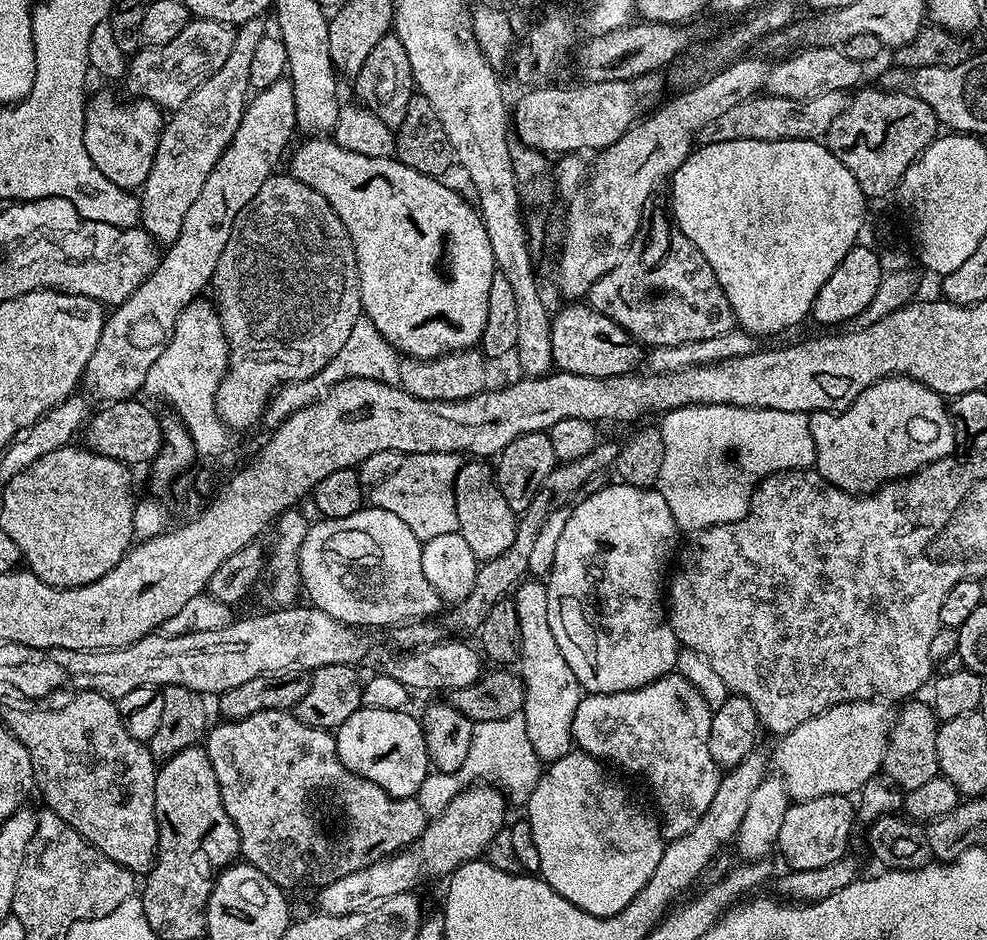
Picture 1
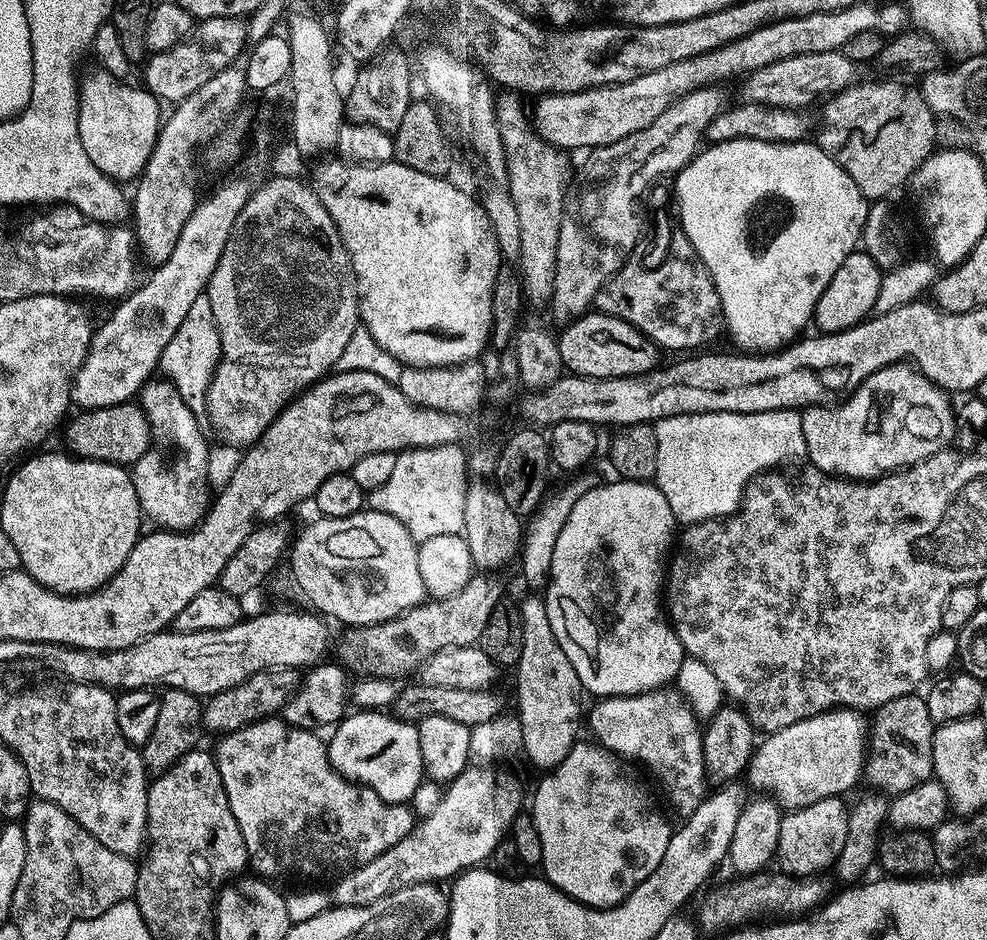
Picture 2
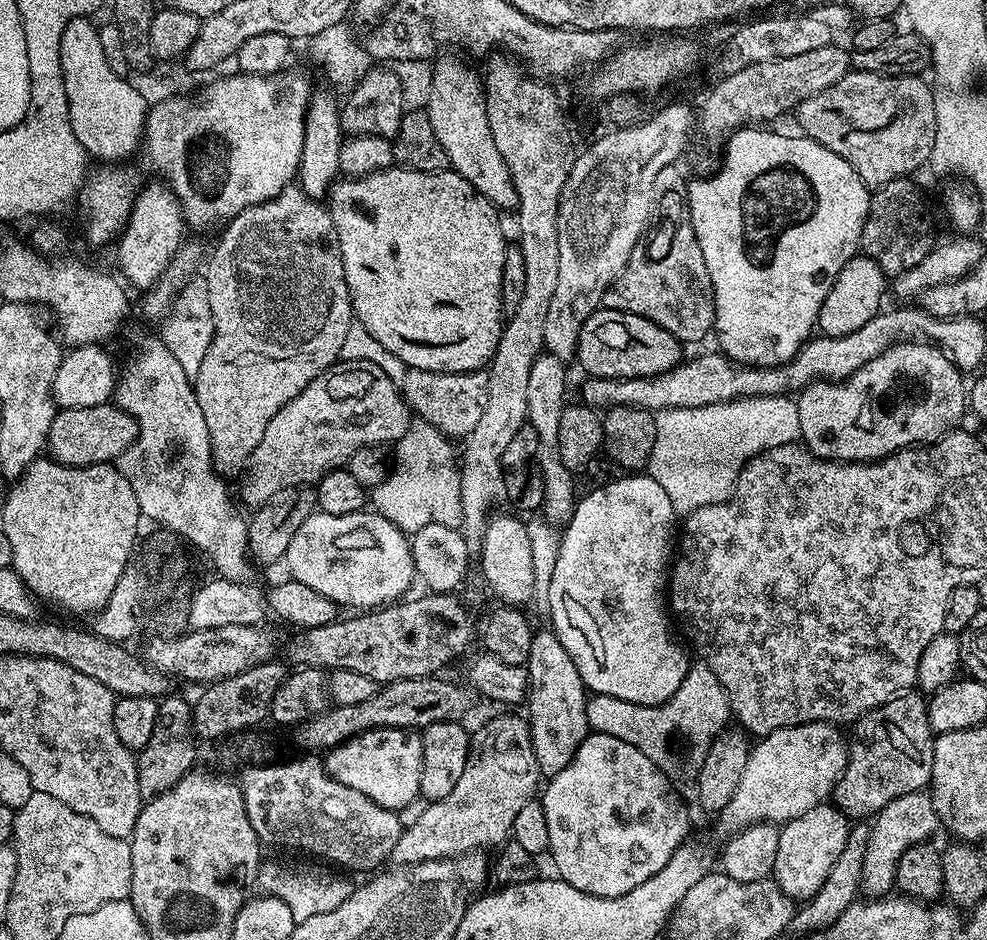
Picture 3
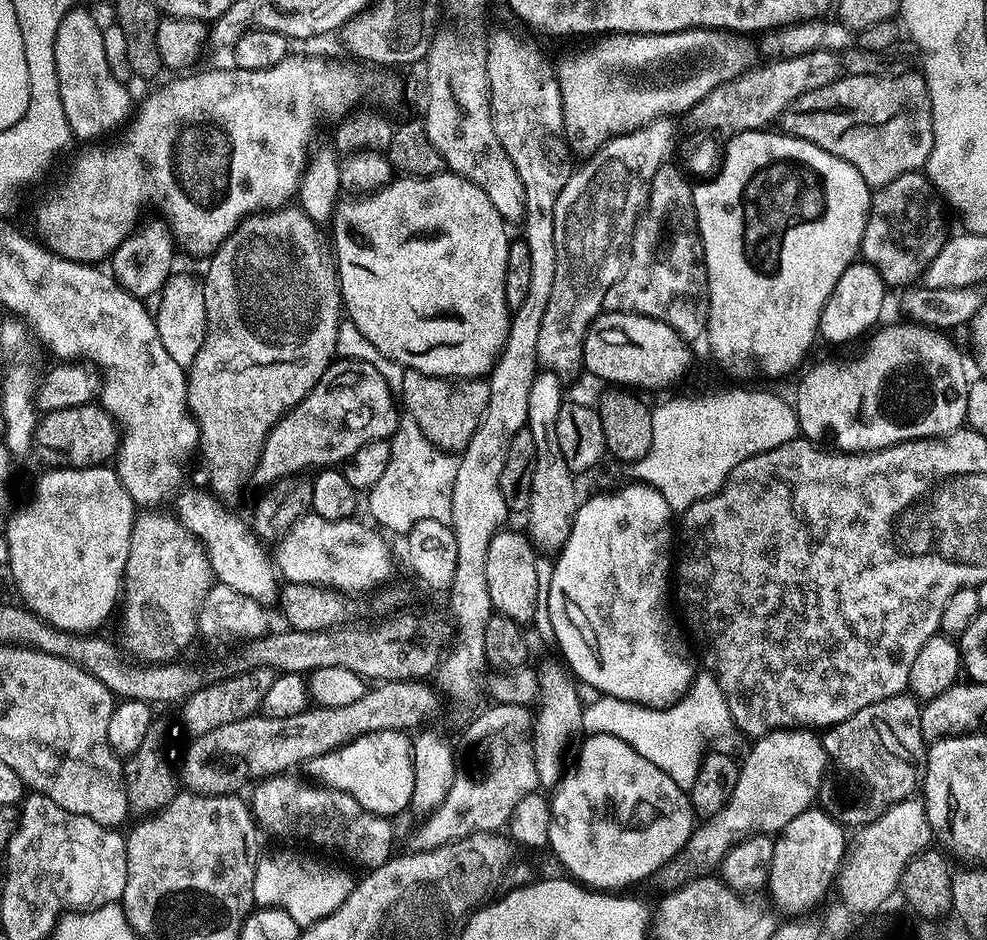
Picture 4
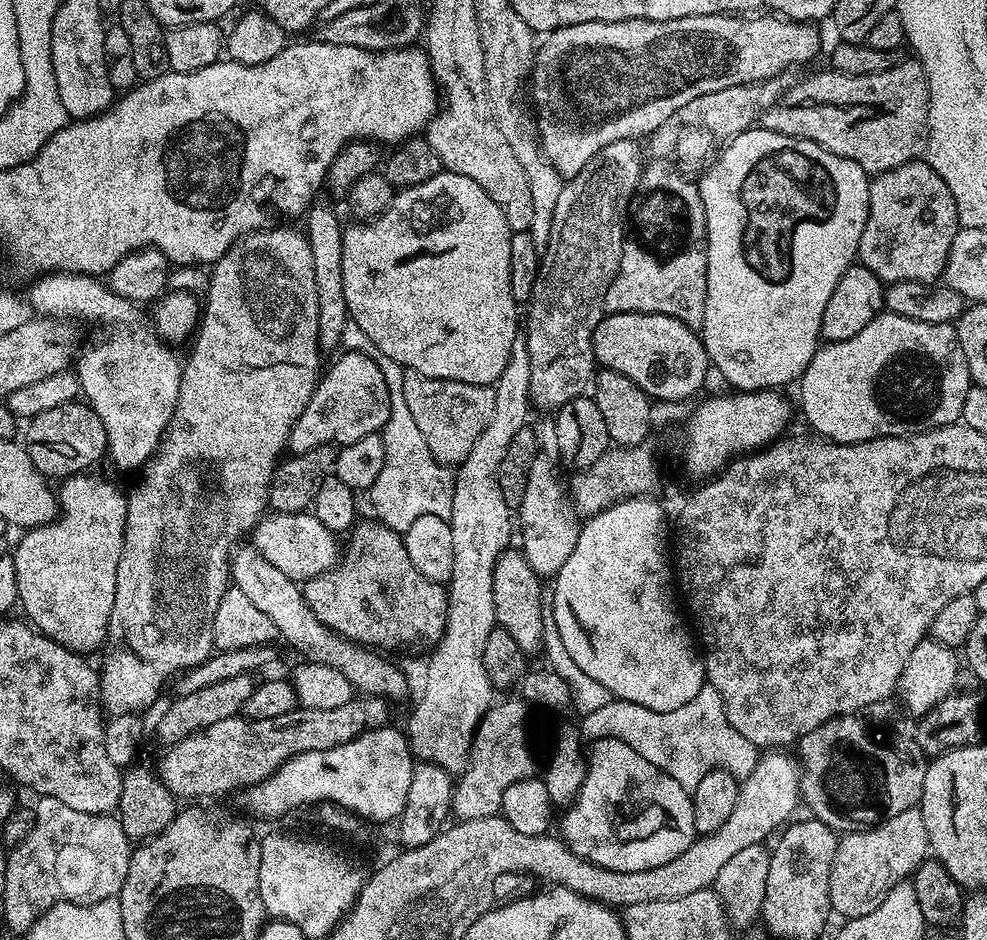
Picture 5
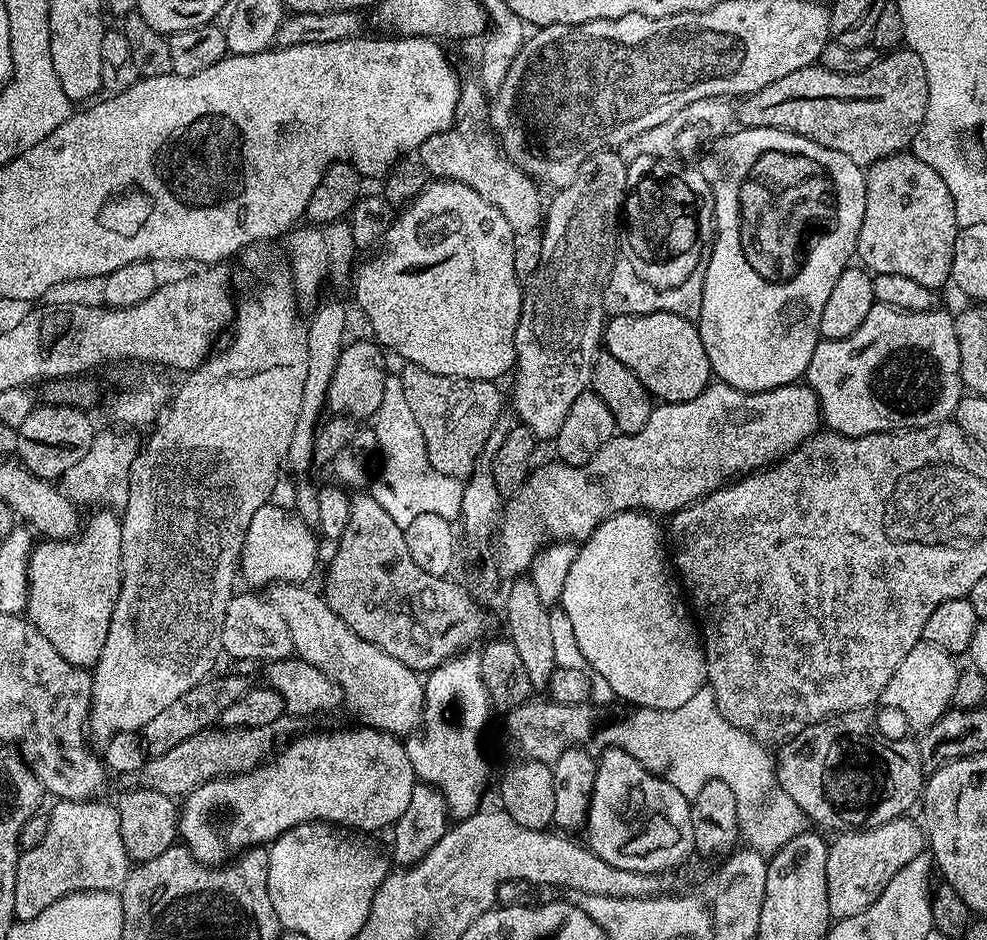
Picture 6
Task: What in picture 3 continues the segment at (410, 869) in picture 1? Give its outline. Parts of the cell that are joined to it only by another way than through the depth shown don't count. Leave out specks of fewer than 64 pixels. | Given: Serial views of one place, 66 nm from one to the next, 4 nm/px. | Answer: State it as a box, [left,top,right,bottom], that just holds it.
[390,716,542,866]

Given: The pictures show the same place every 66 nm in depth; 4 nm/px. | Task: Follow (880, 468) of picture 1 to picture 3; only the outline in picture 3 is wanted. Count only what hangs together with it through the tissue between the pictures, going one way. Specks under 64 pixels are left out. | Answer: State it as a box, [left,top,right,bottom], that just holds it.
[795,342,966,462]

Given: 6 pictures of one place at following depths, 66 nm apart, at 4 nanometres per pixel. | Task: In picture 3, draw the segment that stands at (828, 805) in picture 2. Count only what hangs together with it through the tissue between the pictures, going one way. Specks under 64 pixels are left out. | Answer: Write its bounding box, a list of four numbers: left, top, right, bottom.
[771,802,850,902]

